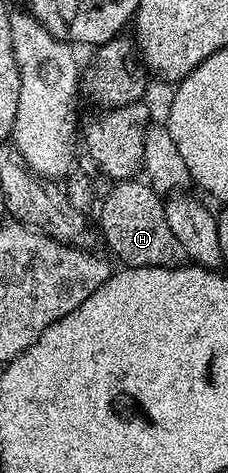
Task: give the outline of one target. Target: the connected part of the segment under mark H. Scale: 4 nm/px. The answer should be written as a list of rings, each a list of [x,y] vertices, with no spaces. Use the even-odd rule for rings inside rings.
[[[126,179],[124,181],[118,181],[112,186],[114,189],[106,195],[105,198],[100,198],[99,209],[101,205],[101,229],[99,225],[99,237],[105,240],[105,245],[110,249],[108,252],[121,260],[120,264],[122,266],[134,269],[135,267],[175,267],[176,265],[186,264],[187,258],[185,252],[183,251],[183,243],[179,243],[179,239],[175,239],[175,234],[171,232],[171,227],[167,227],[167,215],[165,214],[165,201],[163,200],[162,194],[159,194],[153,190],[148,183],[141,179]]]

